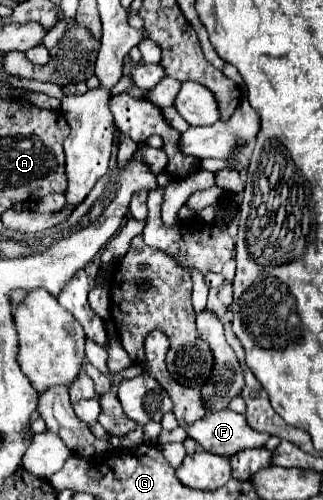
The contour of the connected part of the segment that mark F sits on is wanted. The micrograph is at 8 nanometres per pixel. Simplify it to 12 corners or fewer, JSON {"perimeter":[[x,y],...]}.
{"perimeter":[[230,408],[186,426],[206,452],[232,456],[262,448],[270,436],[250,430]]}

